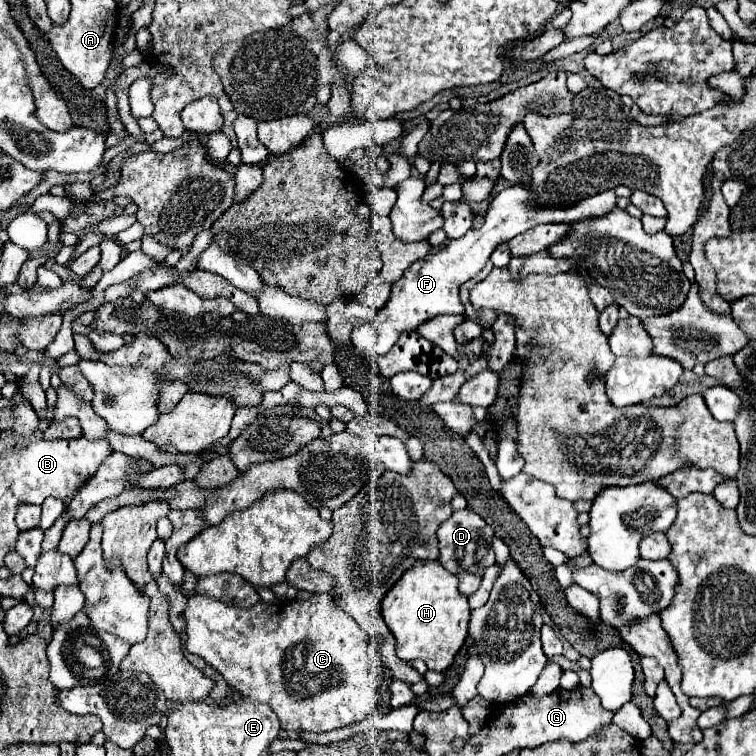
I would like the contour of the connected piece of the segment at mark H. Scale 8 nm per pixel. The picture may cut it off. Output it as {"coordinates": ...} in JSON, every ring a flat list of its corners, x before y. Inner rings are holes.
{"coordinates":[[419,561,407,571,383,601,383,617,397,639,397,657,401,661,423,659,431,671,451,667,457,651,463,647,471,619,467,597,457,593,457,581,439,567,437,561]]}

